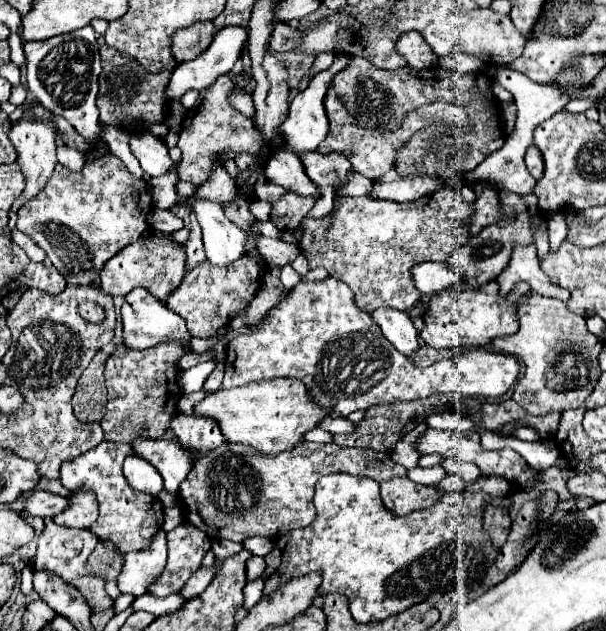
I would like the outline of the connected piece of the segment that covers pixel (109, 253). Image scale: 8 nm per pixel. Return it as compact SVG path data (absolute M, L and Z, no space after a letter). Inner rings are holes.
M108 153L96 161L86 161L84 169L78 173L62 165L56 165L42 193L38 193L34 199L26 201L18 209L16 227L46 251L48 259L58 269L58 273L64 275L68 285L88 287L98 285L100 269L104 269L110 257L114 257L120 249L124 249L132 241L138 241L140 233L144 233L144 229L148 227L146 215L152 209L153 202L151 194L148 193L148 183L144 179L136 179L134 175L130 175L118 157Z

